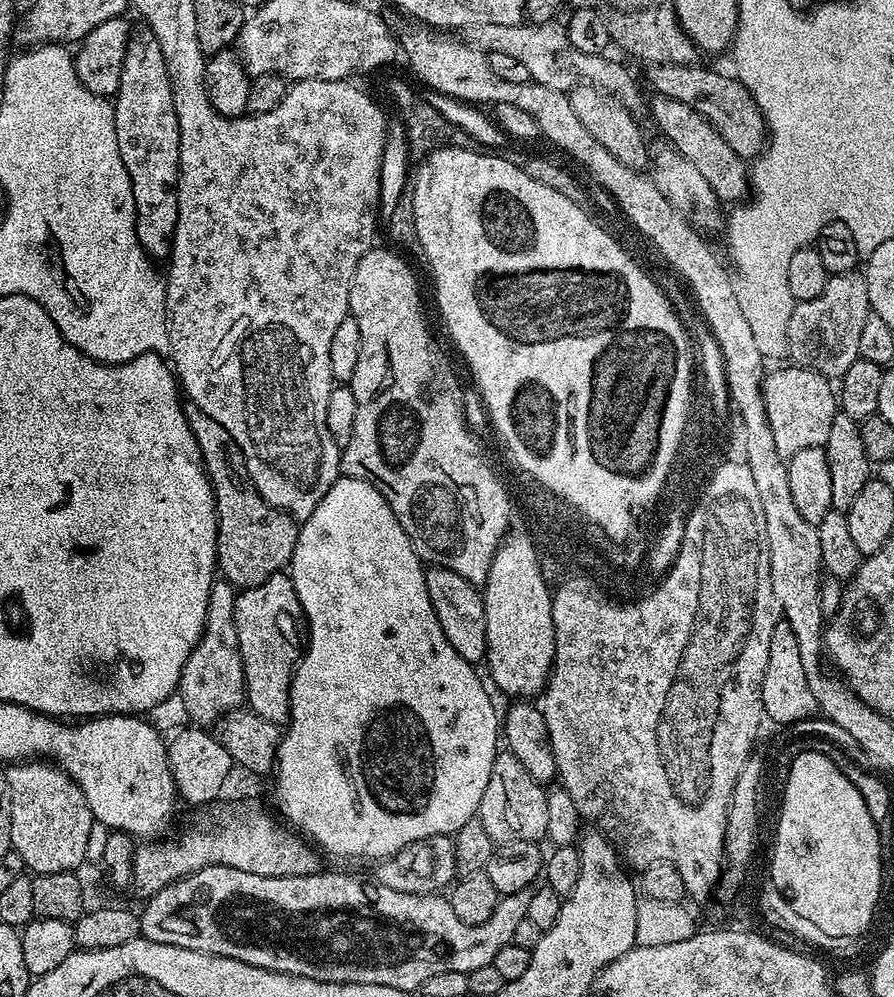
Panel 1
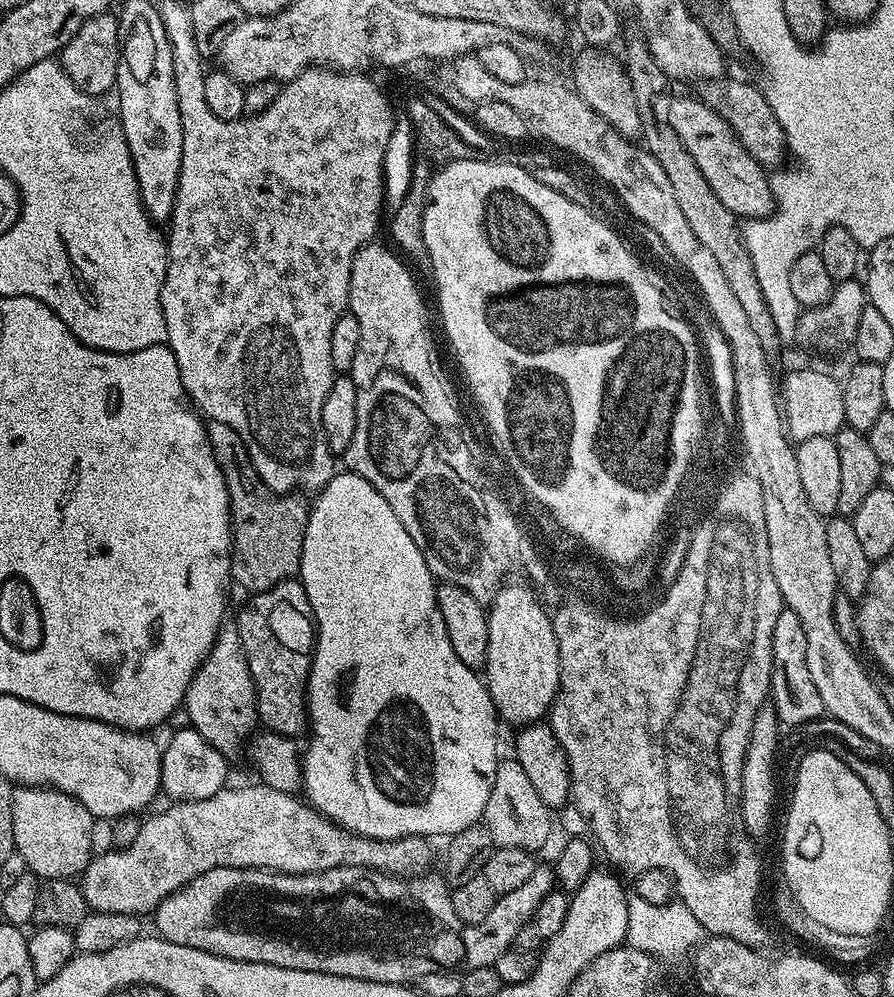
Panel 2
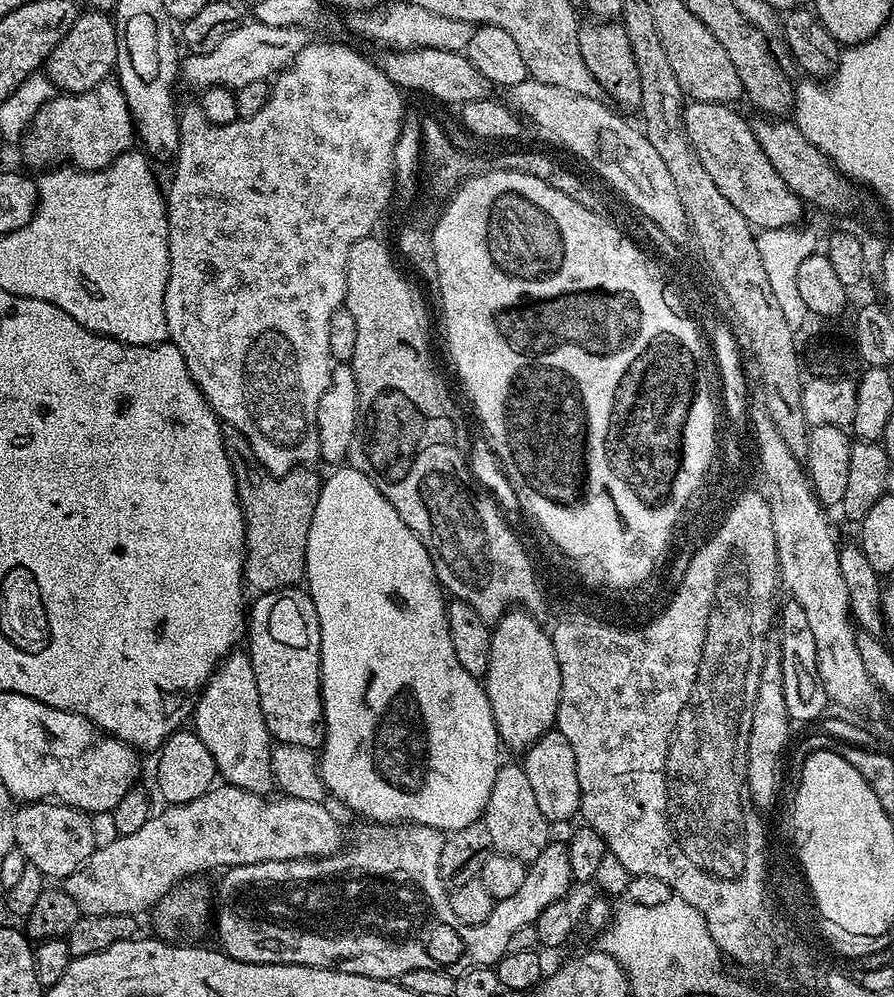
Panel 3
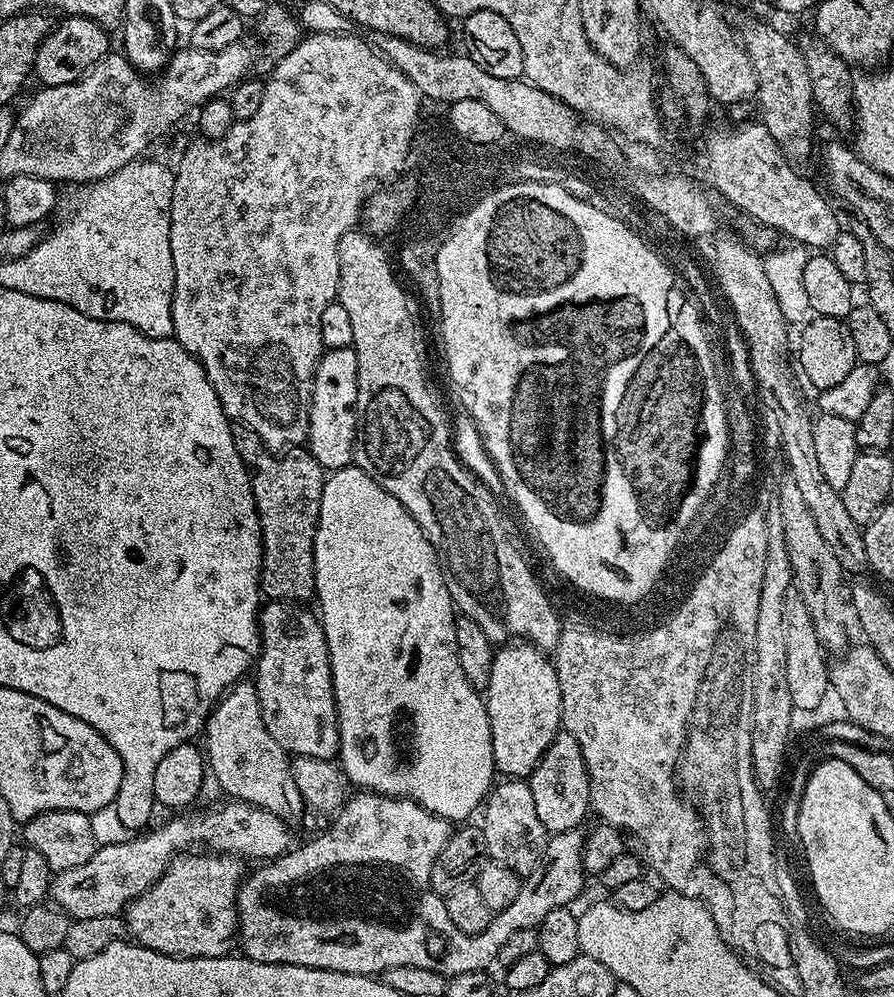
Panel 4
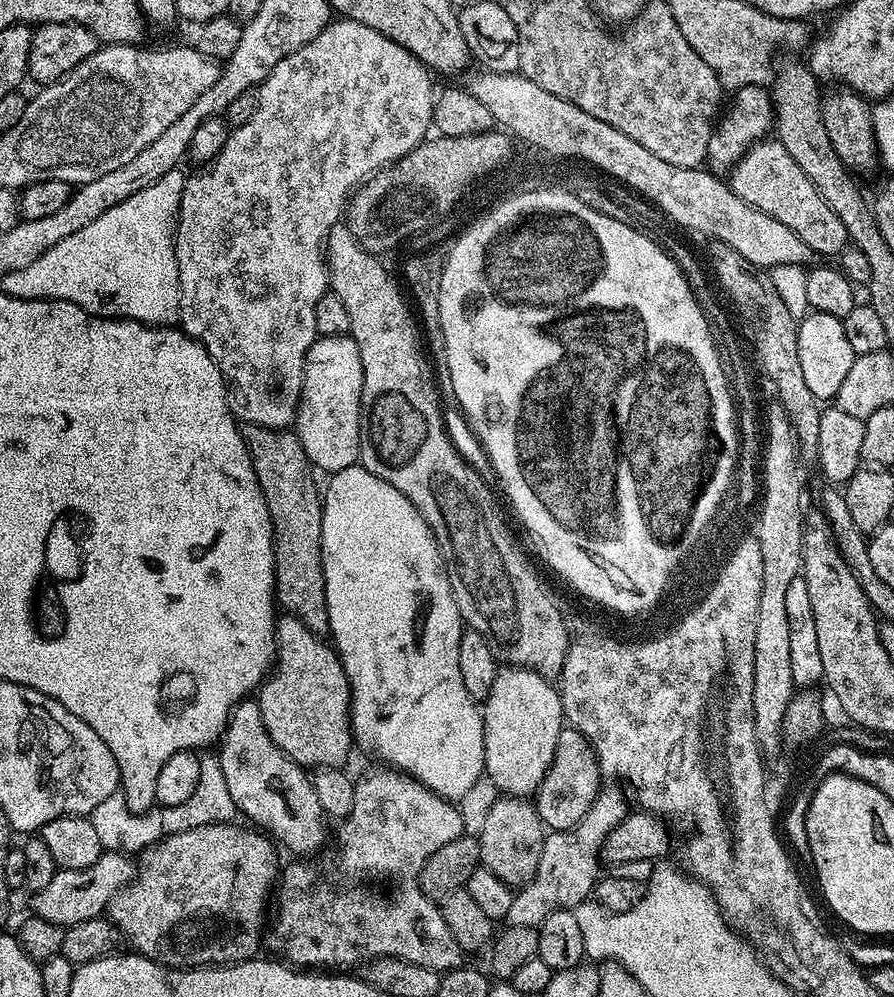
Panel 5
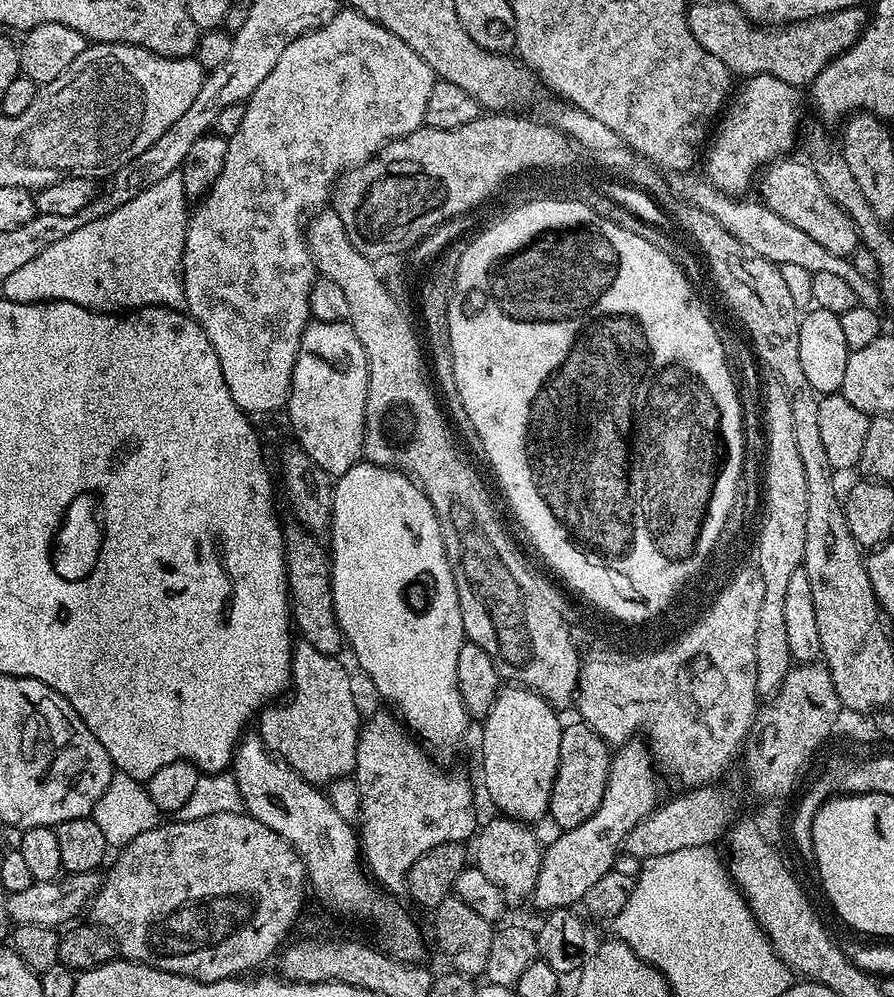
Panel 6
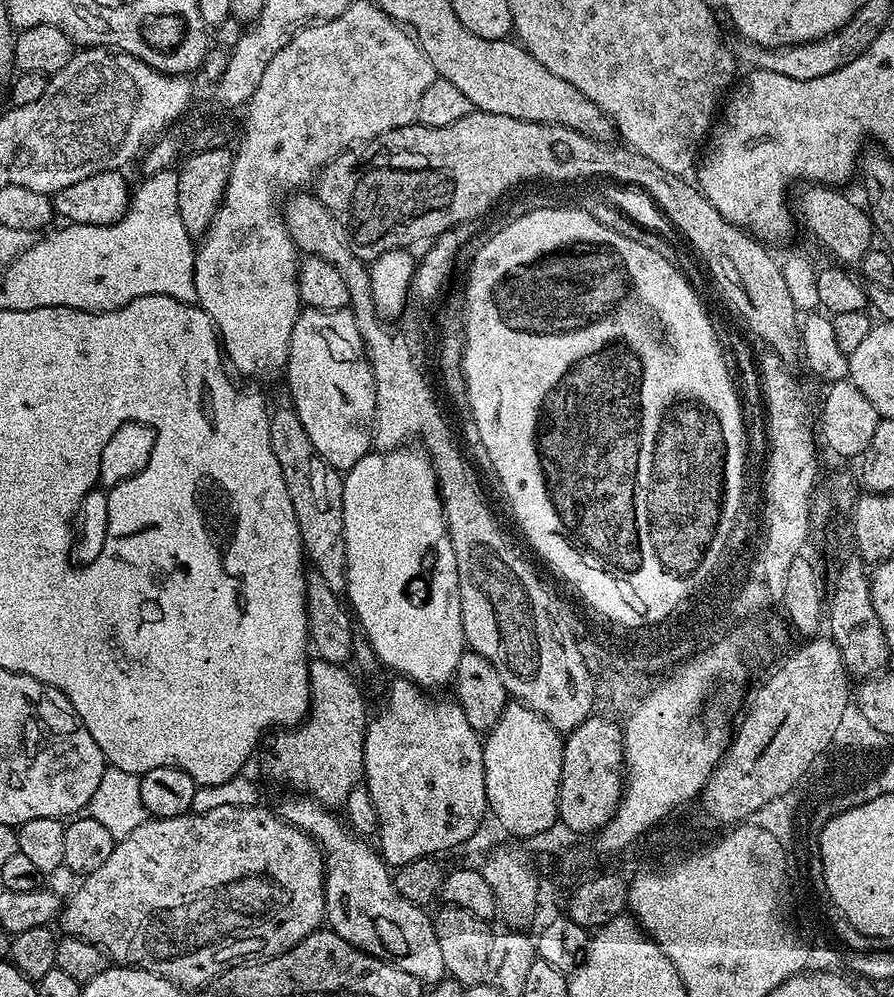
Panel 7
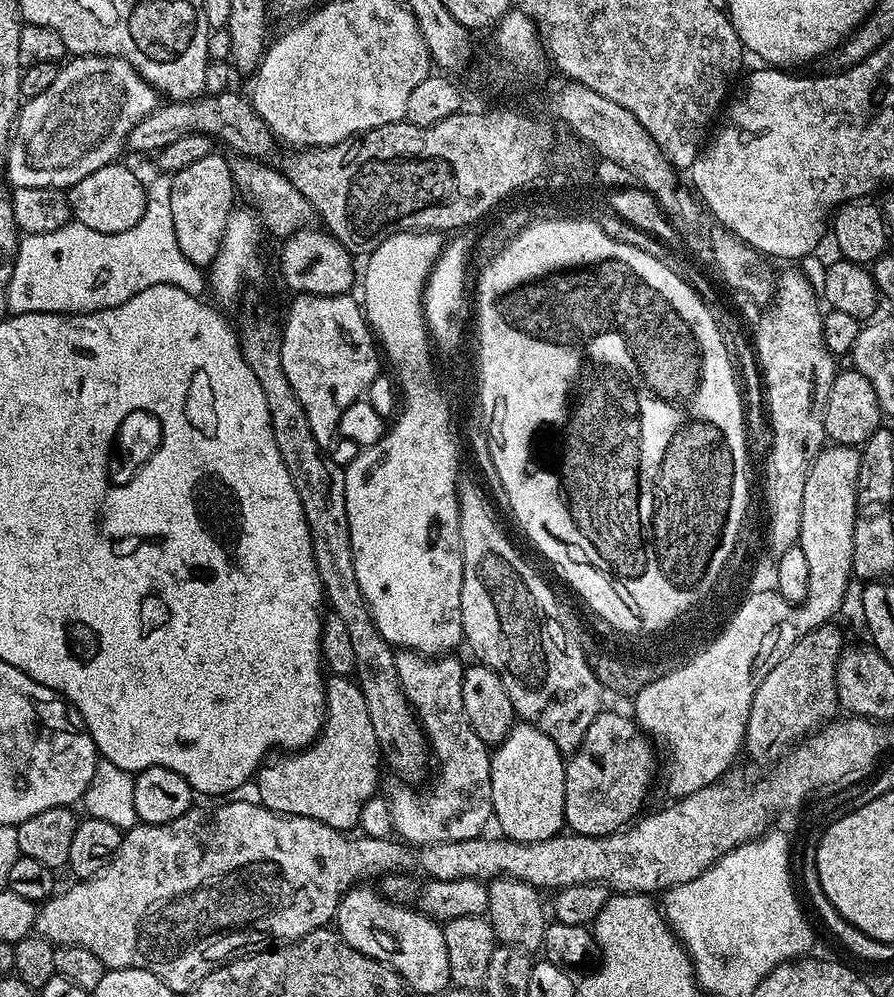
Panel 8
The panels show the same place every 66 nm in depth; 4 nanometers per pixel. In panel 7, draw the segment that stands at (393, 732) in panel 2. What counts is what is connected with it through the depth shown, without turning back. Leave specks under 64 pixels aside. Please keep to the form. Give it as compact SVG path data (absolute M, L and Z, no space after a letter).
M405 446L393 448L390 452L369 451L368 455L354 462L354 466L344 476L342 506L344 507L344 537L346 538L346 578L348 579L346 600L348 596L347 603L354 613L355 623L366 637L368 645L374 650L377 661L383 667L385 664L386 667L393 668L396 674L411 680L421 689L429 690L428 688L436 688L447 680L449 683L455 677L458 662L464 657L466 651L466 641L462 626L458 562L454 558L454 546L450 542L450 534L444 517L444 504L440 501L440 486L436 482L436 472L432 468L432 461L423 451L411 452L410 449L411 447Z

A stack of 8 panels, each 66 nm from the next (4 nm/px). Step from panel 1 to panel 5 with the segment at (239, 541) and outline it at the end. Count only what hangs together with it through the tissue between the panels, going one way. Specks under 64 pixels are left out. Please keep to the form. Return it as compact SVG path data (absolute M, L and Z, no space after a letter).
M240 424L240 433L246 442L246 450L252 459L254 474L262 486L266 498L266 510L270 510L272 541L274 542L274 578L276 579L276 602L285 613L297 616L317 634L328 632L328 611L326 610L326 578L322 570L322 492L316 489L314 469L302 450L302 442L295 431L277 430L257 424Z

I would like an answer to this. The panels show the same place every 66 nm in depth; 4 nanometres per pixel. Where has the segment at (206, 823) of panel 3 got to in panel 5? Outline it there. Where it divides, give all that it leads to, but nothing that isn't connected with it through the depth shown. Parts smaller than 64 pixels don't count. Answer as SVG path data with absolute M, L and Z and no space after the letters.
M105 852L100 855L94 866L82 870L61 868L50 878L46 890L38 890L31 897L31 911L38 918L46 918L61 926L86 922L95 916L104 916L109 904L117 894L136 876L137 865L131 855L123 852Z

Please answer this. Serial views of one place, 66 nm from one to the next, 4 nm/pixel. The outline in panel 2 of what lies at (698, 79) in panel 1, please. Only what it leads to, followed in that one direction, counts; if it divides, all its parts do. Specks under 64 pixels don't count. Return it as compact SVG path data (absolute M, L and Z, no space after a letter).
M723 76L717 80L705 81L701 85L700 98L731 126L743 148L765 169L781 167L788 156L785 131L779 125L778 118L774 117L763 91L757 85L755 87L742 80L728 79L729 77Z

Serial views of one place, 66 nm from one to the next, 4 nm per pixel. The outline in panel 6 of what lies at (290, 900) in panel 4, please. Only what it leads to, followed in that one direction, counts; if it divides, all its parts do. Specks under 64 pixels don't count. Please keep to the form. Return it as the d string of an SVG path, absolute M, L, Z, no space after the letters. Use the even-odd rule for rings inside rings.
M387 711L376 712L369 720L367 717L363 721L356 751L354 779L360 791L358 835L363 863L381 888L396 894L399 888L401 891L405 887L410 866L414 866L414 862L418 862L426 850L446 842L458 844L467 841L468 835L473 835L472 823L476 820L476 808L472 805L472 788L467 778L451 776L438 765L432 764L431 758L427 756L429 753L411 735L404 736L406 728L399 715L395 711ZM633 738L615 749L600 809L590 814L582 826L566 828L559 833L556 864L543 865L536 890L530 897L531 903L536 903L543 910L572 908L583 901L586 890L590 890L602 874L613 871L615 864L612 863L616 855L621 855L626 834L630 834L630 830L634 830L634 826L638 826L638 822L658 806L652 768L654 772L654 757L643 739Z

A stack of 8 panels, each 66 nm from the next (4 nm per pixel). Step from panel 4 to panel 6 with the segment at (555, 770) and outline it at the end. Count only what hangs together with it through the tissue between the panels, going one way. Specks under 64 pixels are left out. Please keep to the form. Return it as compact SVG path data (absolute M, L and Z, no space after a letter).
M583 722L575 723L565 723L562 727L558 774L554 778L554 786L548 803L548 816L560 830L582 826L582 822L586 822L590 814L600 809L613 758L610 745L590 725Z

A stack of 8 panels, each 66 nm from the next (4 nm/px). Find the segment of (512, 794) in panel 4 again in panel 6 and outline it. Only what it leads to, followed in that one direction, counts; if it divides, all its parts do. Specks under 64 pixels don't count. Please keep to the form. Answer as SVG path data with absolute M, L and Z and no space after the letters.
M511 818L492 820L475 837L474 866L494 882L504 892L504 899L509 905L527 901L536 890L538 874L542 871L540 844L527 823Z

